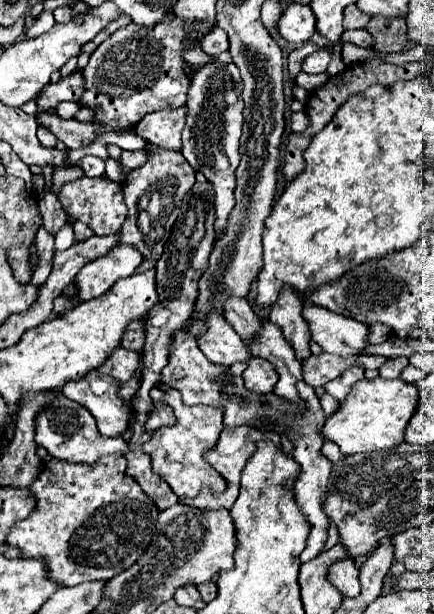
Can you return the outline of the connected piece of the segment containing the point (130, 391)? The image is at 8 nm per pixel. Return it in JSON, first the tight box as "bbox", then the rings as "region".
{"bbox":[120,369,140,403],"region":[[[136,369],[136,377],[128,381],[128,385],[120,385],[120,397],[124,397],[128,403],[132,403],[132,397],[136,397],[136,385],[140,385],[140,369]]]}

